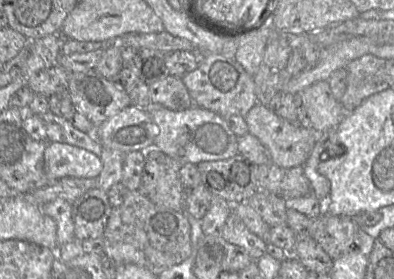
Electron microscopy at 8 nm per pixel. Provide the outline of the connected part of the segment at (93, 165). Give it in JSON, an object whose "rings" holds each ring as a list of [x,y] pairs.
{"rings":[[[48,142],[44,151],[44,171],[50,184],[64,178],[97,178],[102,171],[102,162],[86,149]]]}

